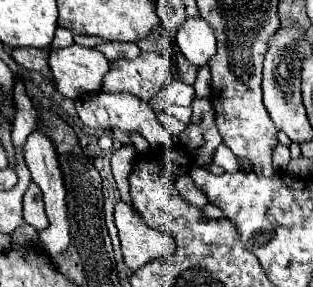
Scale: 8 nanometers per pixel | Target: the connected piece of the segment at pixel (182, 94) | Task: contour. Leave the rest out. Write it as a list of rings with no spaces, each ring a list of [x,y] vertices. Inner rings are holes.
[[[174,78],[164,90],[162,90],[162,96],[166,98],[166,102],[172,102],[172,104],[180,104],[180,106],[190,106],[192,100],[194,100],[194,88],[180,82],[178,78]]]

